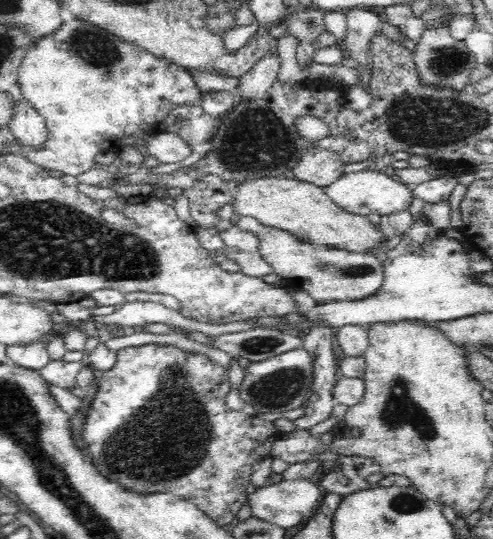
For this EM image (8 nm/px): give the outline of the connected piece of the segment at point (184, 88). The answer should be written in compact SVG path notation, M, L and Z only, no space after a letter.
M67 17L64 24L62 24L62 28L60 28L54 36L40 40L38 44L32 44L20 65L17 74L17 84L19 88L22 89L22 93L28 97L29 102L45 118L47 126L46 140L42 142L42 144L36 146L23 146L22 152L19 153L30 162L37 164L39 167L42 167L47 171L58 170L58 172L62 172L62 174L71 174L72 176L77 176L78 174L89 170L95 163L94 157L98 153L104 152L104 149L107 148L108 145L114 144L114 146L124 147L127 144L134 144L134 141L138 137L142 136L145 131L150 131L154 126L162 123L166 116L170 115L172 110L175 110L179 105L198 104L196 98L200 96L199 88L192 81L192 77L184 67L178 66L169 60L156 57L133 44L125 43L123 40L118 39L117 36L98 28L93 24L74 20L69 17Z

